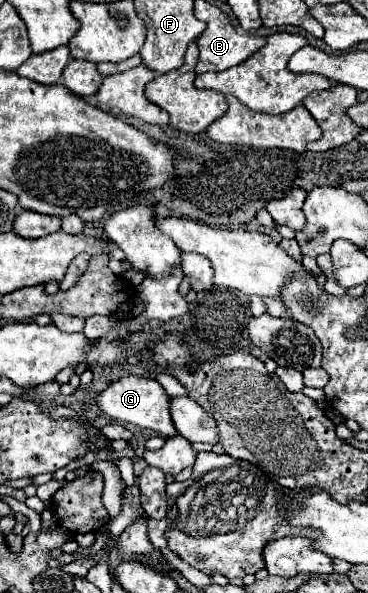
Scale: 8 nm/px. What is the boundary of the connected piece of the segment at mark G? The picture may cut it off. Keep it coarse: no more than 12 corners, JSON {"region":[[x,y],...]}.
{"region":[[121,377],[97,395],[111,419],[177,435],[155,379]]}

